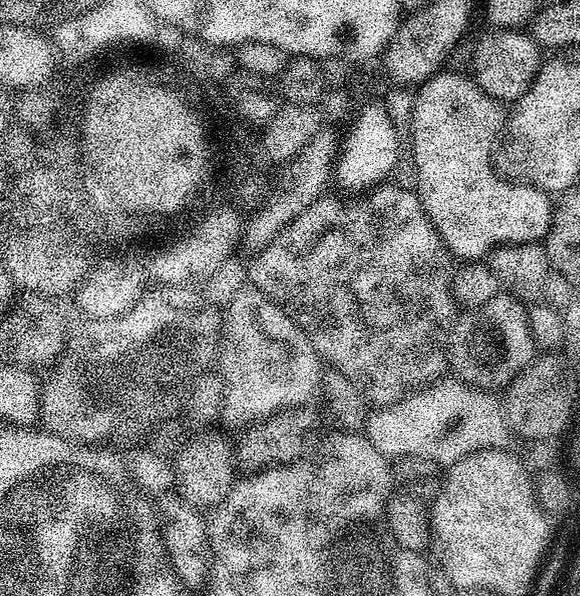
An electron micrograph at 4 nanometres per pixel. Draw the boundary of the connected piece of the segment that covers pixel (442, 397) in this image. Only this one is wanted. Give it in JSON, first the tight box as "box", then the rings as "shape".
{"box":[367,380,511,468],"shape":[[[460,380],[445,381],[438,381],[418,393],[410,394],[408,398],[395,403],[394,406],[374,409],[367,423],[369,443],[390,460],[422,458],[431,460],[443,468],[452,468],[464,458],[470,458],[473,454],[481,454],[484,450],[508,451],[511,431],[502,403],[496,402],[493,399],[496,397],[492,393],[467,386]]]}

